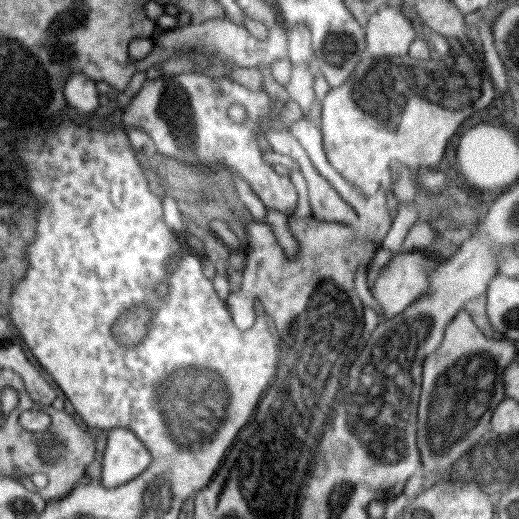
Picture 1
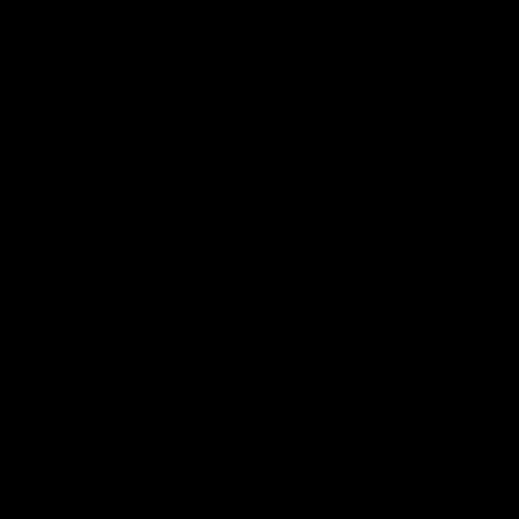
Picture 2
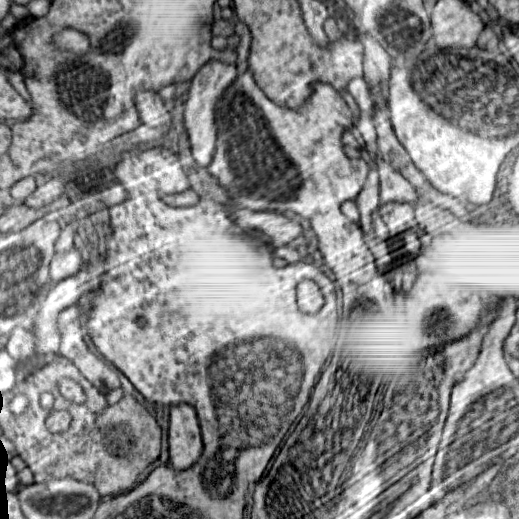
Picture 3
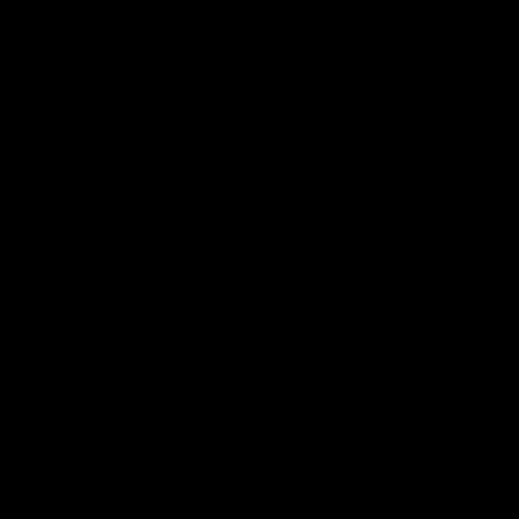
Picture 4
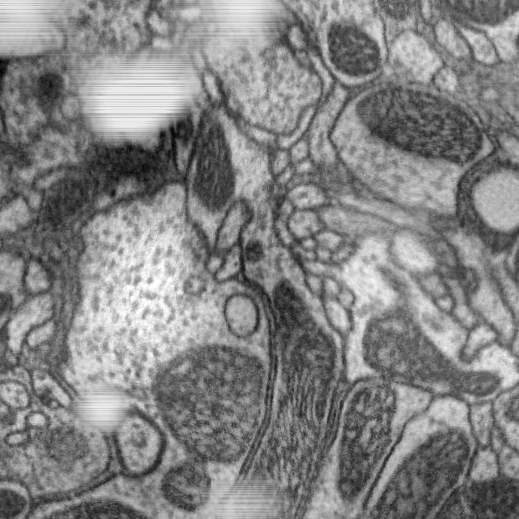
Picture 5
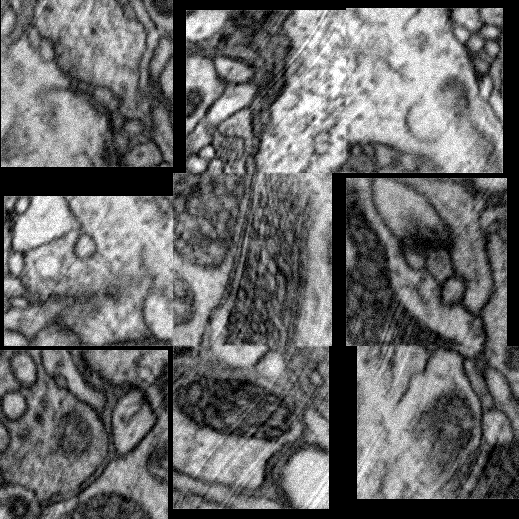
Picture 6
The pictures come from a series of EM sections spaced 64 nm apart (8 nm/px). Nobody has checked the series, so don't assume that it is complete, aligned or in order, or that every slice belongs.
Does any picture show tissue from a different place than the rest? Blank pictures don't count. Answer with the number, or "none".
none

